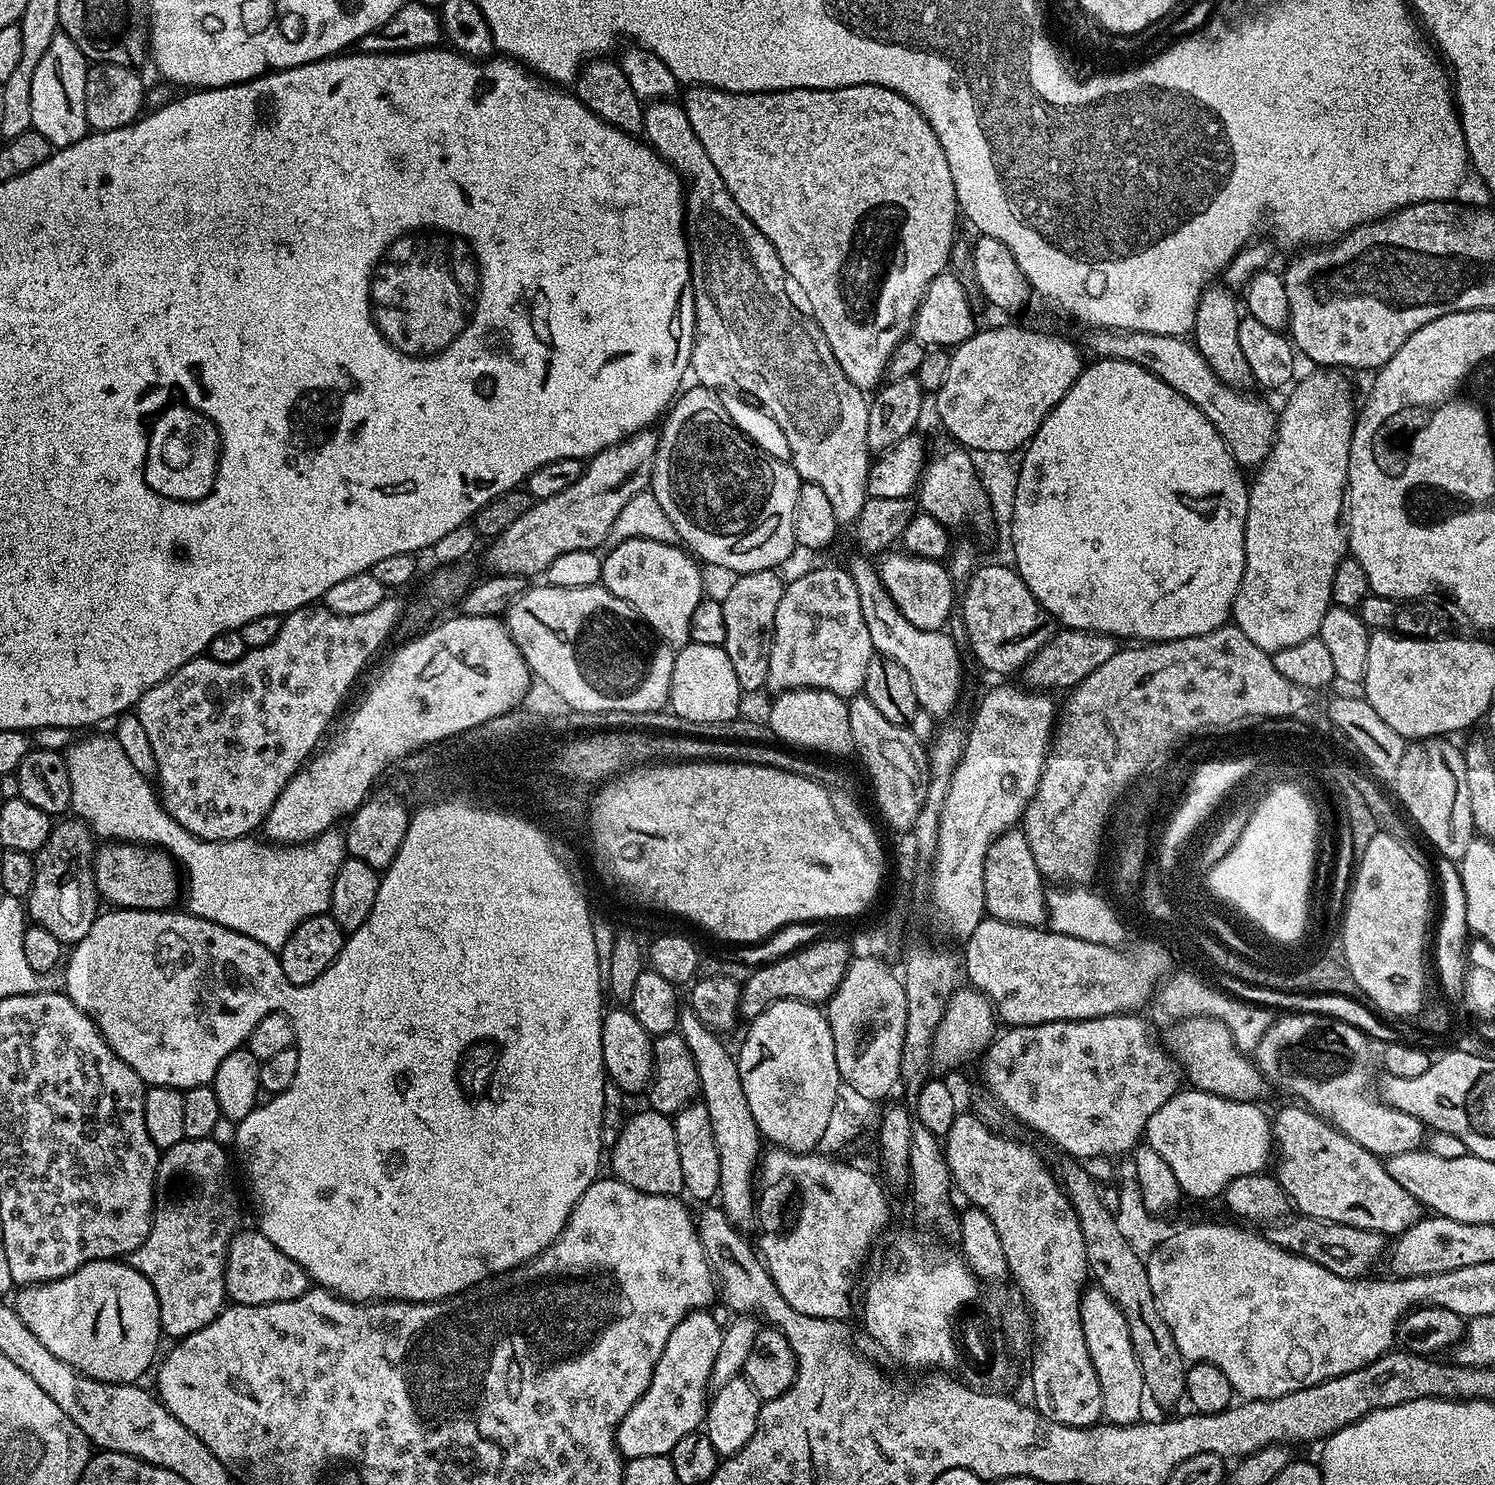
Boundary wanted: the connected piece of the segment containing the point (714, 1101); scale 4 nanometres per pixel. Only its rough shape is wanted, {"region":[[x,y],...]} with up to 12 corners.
{"region":[[693,1008],[678,1031],[698,1066],[719,1207],[757,1215],[762,1137],[736,1056]]}

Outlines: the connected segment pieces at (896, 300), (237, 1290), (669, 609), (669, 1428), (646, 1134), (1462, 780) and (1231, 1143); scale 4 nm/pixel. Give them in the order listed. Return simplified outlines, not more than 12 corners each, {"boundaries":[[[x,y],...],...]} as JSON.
{"boundaries":[[[873,84],[682,107],[810,298],[885,379],[958,205],[930,122]],[[259,1230],[228,1244],[231,1303],[269,1304],[308,1291],[308,1273]],[[679,543],[611,545],[599,583],[673,650],[706,596]],[[691,1312],[616,1428],[628,1460],[668,1456],[705,1423],[724,1337]],[[630,1117],[611,1175],[646,1194],[684,1192],[673,1117]],[[1411,743],[1392,787],[1437,853],[1476,836],[1463,751]],[[1191,1086],[1150,1114],[1146,1142],[1185,1197],[1264,1172],[1272,1120]]]}

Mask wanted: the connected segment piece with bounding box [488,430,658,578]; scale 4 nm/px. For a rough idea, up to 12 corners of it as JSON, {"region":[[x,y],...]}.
{"region":[[655,431],[587,461],[562,494],[491,541],[496,572],[531,578],[607,541],[652,483]]}

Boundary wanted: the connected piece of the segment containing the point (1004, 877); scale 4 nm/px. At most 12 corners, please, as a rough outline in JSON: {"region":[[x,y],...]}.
{"region":[[1023,831],[984,859],[984,912],[1039,928],[1046,881]]}

